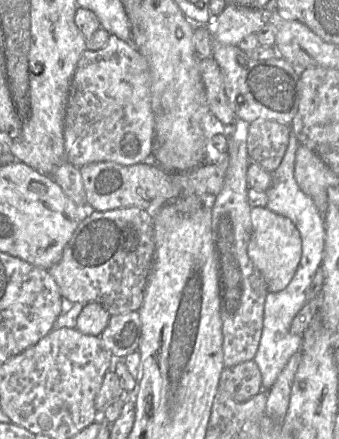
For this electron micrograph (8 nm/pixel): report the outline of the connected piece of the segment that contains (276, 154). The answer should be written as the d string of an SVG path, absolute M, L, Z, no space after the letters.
M255 120L249 123L246 147L250 161L272 173L285 154L291 133L291 125L276 120Z

